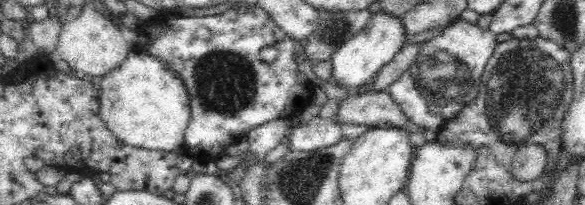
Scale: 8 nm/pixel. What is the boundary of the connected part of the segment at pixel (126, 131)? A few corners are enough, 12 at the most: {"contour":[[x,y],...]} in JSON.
{"contour":[[131,49],[102,76],[99,116],[121,142],[178,153],[180,76]]}

